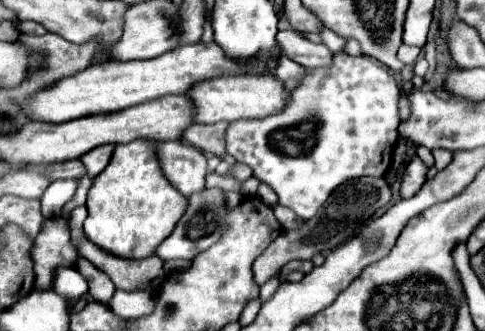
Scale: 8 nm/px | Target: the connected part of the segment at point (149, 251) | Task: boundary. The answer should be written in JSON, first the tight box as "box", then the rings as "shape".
{"box":[84,138,188,258],"shape":[[[142,138],[118,144],[110,164],[92,182],[86,202],[88,218],[84,222],[84,234],[106,252],[122,258],[152,256],[156,246],[172,234],[188,206],[188,198],[170,186],[168,178],[164,178],[156,146],[156,140]]]}

